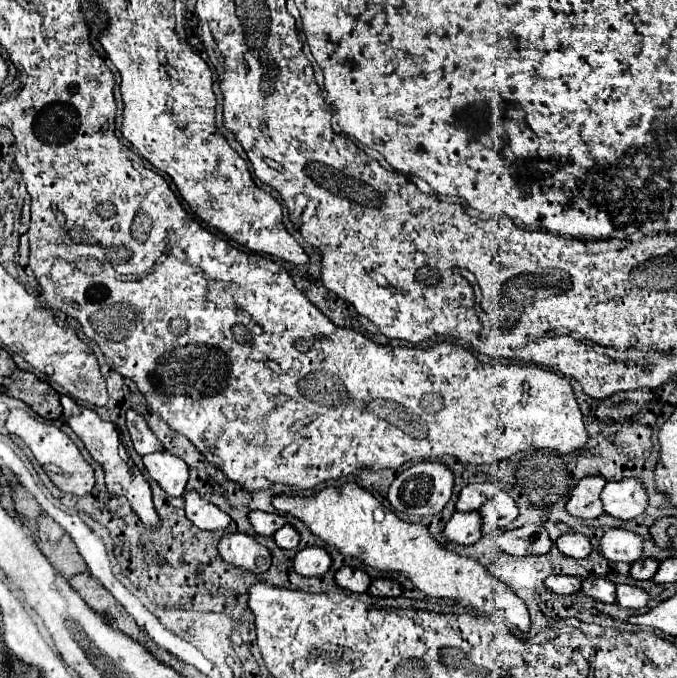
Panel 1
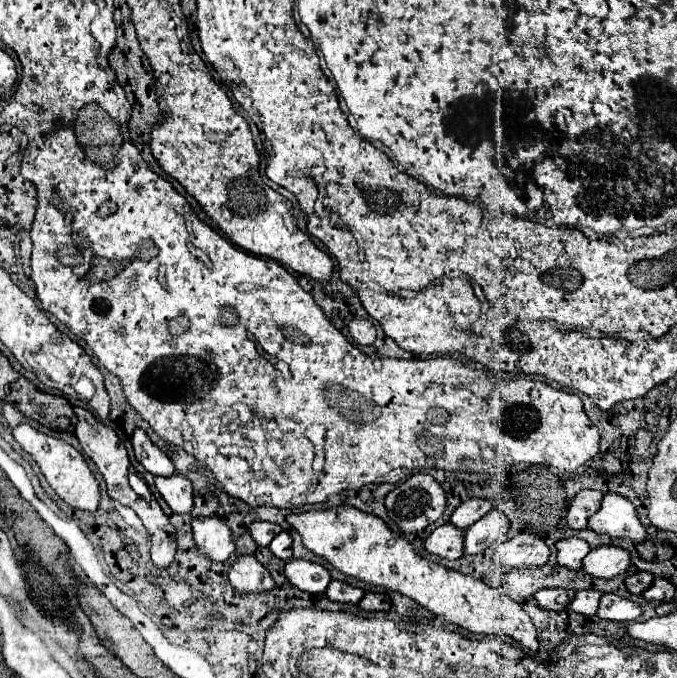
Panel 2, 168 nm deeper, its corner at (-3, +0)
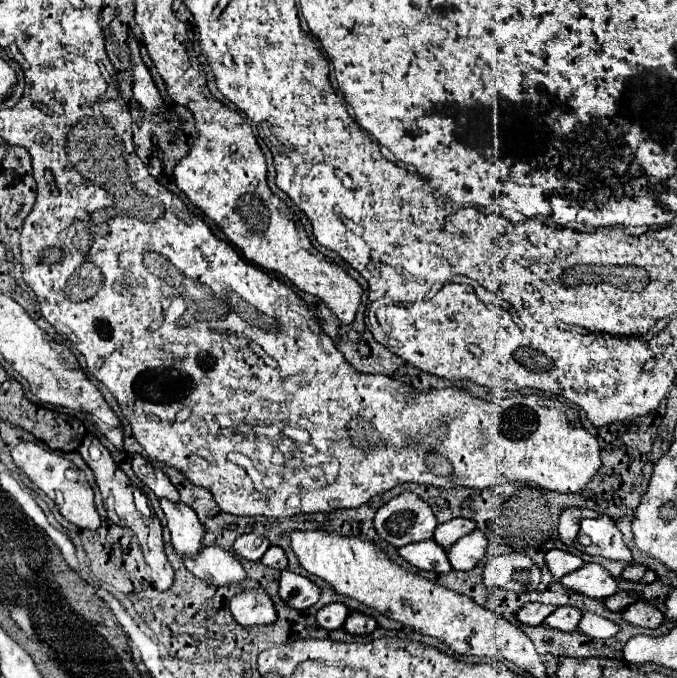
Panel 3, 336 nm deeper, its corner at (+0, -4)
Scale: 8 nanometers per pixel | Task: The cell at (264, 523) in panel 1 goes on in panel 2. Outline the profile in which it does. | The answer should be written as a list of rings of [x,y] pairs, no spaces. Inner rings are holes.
[[[252,522],[248,526],[248,530],[250,530],[252,540],[258,546],[268,546],[272,542],[272,538],[282,532],[282,528],[278,524],[272,524],[272,522]]]

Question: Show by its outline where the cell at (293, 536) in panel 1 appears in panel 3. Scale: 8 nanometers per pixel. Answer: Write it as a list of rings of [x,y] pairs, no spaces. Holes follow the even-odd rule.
[[[271,546],[271,548],[263,554],[261,562],[267,564],[267,566],[271,566],[271,568],[277,568],[277,570],[285,570],[285,568],[287,568],[287,556],[285,556],[283,548],[279,548],[279,546]]]

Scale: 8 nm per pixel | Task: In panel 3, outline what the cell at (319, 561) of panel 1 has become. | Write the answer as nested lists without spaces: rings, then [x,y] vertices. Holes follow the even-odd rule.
[[[283,570],[281,580],[279,580],[279,596],[291,608],[305,610],[319,600],[321,590],[309,578],[305,578],[301,574],[295,574],[295,572],[289,572],[289,570]]]

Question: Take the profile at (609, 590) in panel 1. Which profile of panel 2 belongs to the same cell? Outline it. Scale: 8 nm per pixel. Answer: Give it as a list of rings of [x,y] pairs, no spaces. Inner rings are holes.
[[[582,590],[582,592],[576,592],[576,596],[572,598],[572,602],[568,604],[568,608],[572,612],[578,612],[582,616],[594,616],[594,608],[598,608],[598,600],[600,600],[600,592],[594,592],[594,590]]]

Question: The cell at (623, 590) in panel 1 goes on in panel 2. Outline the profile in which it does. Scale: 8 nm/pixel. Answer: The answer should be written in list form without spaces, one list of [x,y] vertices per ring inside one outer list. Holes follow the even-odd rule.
[[[604,594],[600,598],[598,612],[596,612],[600,620],[610,620],[610,622],[634,622],[640,614],[642,608],[636,602],[630,602],[614,594]]]

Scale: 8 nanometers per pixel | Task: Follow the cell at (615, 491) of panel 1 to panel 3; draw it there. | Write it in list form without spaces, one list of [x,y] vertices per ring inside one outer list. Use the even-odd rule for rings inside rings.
[[[601,514],[601,516],[593,518],[593,520],[583,520],[579,534],[589,536],[589,540],[591,540],[589,546],[577,544],[577,548],[581,552],[587,552],[591,556],[611,558],[611,560],[633,562],[633,552],[623,542],[623,534],[617,528],[615,520],[611,520],[611,516]]]

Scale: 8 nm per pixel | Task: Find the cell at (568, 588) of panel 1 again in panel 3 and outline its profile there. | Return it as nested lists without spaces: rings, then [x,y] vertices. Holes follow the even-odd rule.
[[[527,602],[519,612],[517,612],[517,620],[523,624],[541,624],[541,620],[545,620],[551,612],[555,612],[557,606],[553,604],[539,604],[539,602]]]

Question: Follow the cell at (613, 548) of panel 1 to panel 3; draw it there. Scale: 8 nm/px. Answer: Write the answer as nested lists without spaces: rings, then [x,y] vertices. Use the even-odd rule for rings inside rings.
[[[593,562],[583,564],[579,570],[563,576],[561,584],[569,590],[575,590],[591,598],[607,598],[617,592],[615,578],[603,566]]]

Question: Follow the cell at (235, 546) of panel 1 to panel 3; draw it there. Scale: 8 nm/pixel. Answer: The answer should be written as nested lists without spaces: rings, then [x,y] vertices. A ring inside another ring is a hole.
[[[249,588],[235,594],[229,602],[233,618],[241,626],[255,626],[255,624],[271,624],[277,620],[273,602],[263,588]]]

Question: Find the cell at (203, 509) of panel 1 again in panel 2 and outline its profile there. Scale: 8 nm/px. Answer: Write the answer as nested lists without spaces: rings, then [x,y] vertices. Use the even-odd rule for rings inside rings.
[[[194,518],[192,520],[194,544],[212,562],[226,562],[236,550],[230,528],[220,518]]]

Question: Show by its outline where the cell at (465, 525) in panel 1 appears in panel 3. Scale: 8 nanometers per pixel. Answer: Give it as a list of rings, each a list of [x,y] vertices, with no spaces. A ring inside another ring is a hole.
[[[425,540],[419,544],[407,544],[399,548],[399,554],[413,566],[431,572],[449,572],[451,564],[447,560],[447,550],[439,548],[435,540]]]

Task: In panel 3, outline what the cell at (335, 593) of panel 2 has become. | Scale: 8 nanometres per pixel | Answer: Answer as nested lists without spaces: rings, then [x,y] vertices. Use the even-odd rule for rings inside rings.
[[[331,602],[331,604],[325,604],[325,606],[317,612],[317,622],[319,622],[319,626],[325,628],[325,630],[343,628],[347,614],[349,614],[349,610],[347,610],[345,604],[341,604],[341,602]]]

